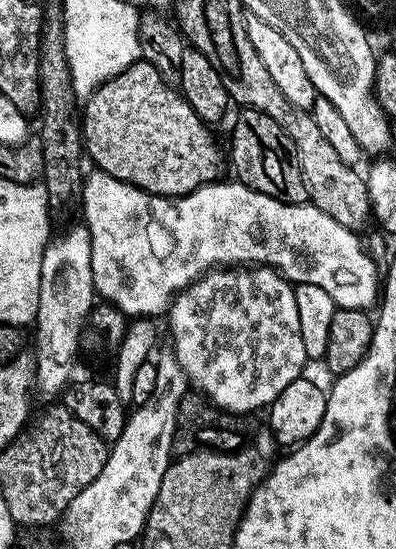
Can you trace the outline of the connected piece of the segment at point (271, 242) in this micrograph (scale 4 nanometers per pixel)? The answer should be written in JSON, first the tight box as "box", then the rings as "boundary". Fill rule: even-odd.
{"box":[79,168,379,316],"boundary":[[[93,168],[90,171],[84,175],[79,199],[85,209],[83,225],[91,236],[93,289],[98,299],[116,306],[127,316],[164,315],[170,302],[202,274],[218,268],[245,268],[250,264],[270,266],[297,286],[316,284],[343,310],[368,311],[369,306],[378,305],[379,274],[377,278],[374,255],[362,242],[360,244],[354,231],[313,205],[286,204],[278,198],[263,196],[263,192],[255,192],[236,180],[218,180],[180,198],[162,198],[121,182],[102,170]]]}

